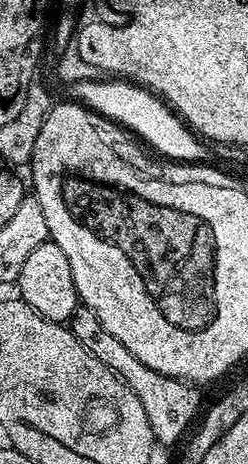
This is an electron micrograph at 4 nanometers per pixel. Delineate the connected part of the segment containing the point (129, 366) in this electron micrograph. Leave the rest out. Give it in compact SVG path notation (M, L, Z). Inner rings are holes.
M79 304L78 310L69 319L68 328L72 335L76 335L76 339L80 339L80 343L84 343L84 347L88 347L88 351L92 351L92 355L96 355L96 359L100 359L100 363L104 363L104 367L111 369L116 376L124 379L124 383L128 383L128 387L132 387L136 399L140 399L144 406L144 413L148 415L148 423L152 427L152 435L159 446L177 446L187 436L200 413L197 384L160 375L160 371L144 367L144 363L140 363L140 359L136 359L136 355L132 355L132 351L128 351L128 347L124 347L124 343L120 343L116 335L111 335L104 328L104 323L100 323L100 319L96 319L96 311L86 305Z

